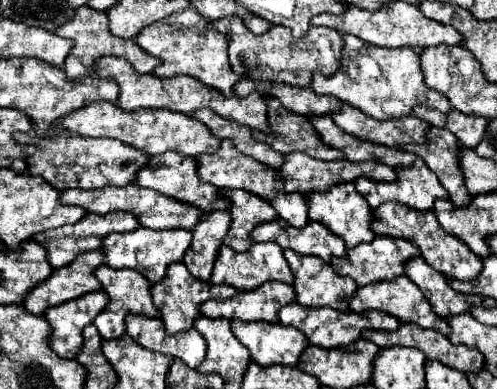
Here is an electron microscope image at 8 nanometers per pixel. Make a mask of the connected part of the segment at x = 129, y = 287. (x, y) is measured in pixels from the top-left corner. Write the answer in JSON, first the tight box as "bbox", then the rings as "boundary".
{"bbox":[94,265,160,339],"boundary":[[[102,265],[96,269],[96,277],[100,279],[104,291],[110,297],[108,307],[94,319],[96,329],[100,331],[102,339],[116,339],[126,333],[126,315],[144,315],[144,317],[156,317],[160,319],[160,311],[152,303],[152,293],[150,293],[150,281],[134,271],[134,269],[112,269],[108,265]]]}

